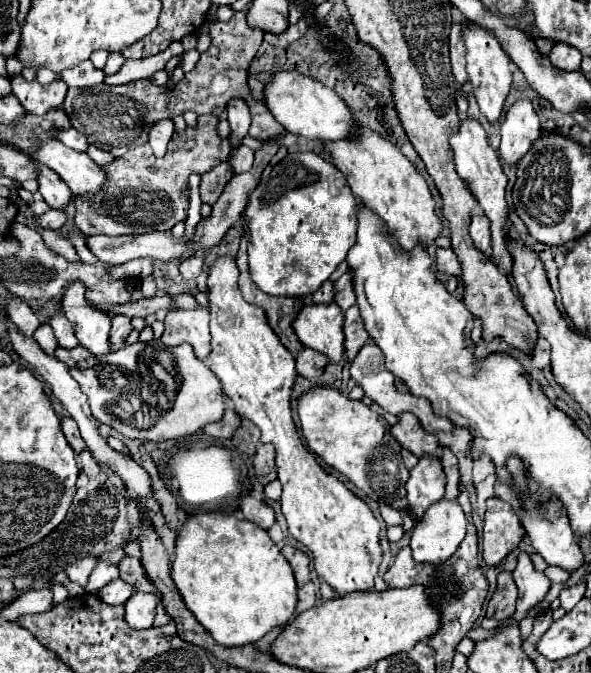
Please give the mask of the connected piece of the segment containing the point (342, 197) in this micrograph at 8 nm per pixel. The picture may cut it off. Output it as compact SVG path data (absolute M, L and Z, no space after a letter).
M311 152L287 154L271 170L271 176L251 192L245 210L249 272L257 288L291 298L313 294L355 244L355 206L345 176L331 162Z

